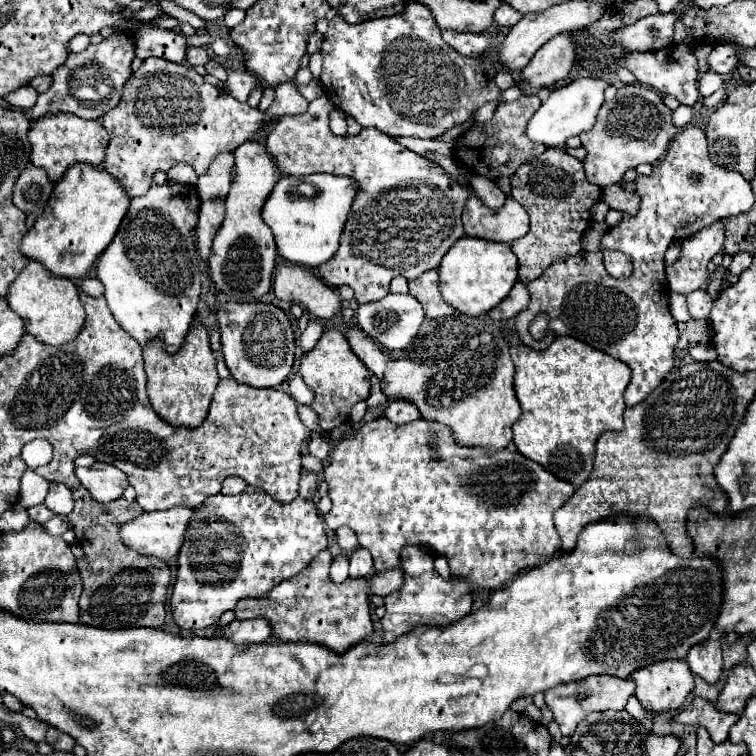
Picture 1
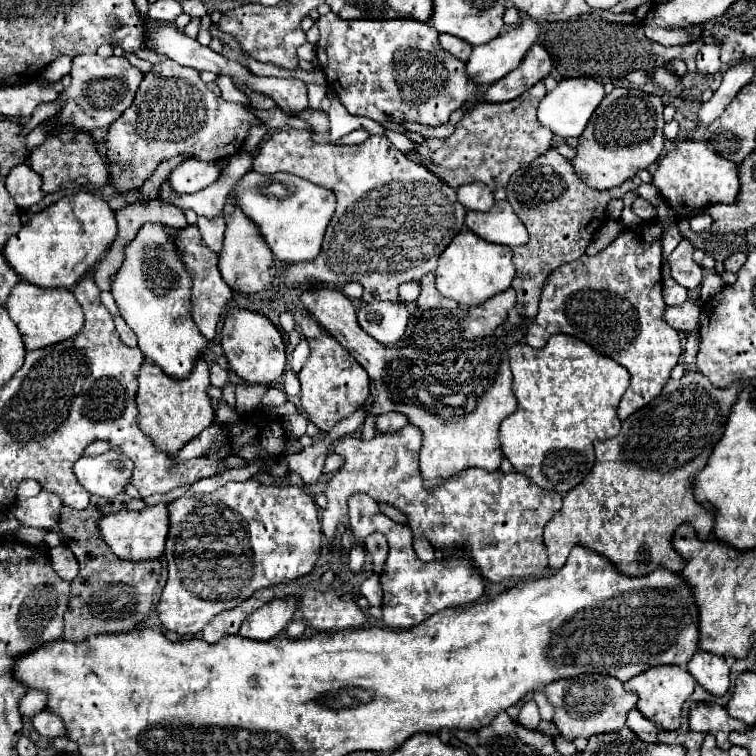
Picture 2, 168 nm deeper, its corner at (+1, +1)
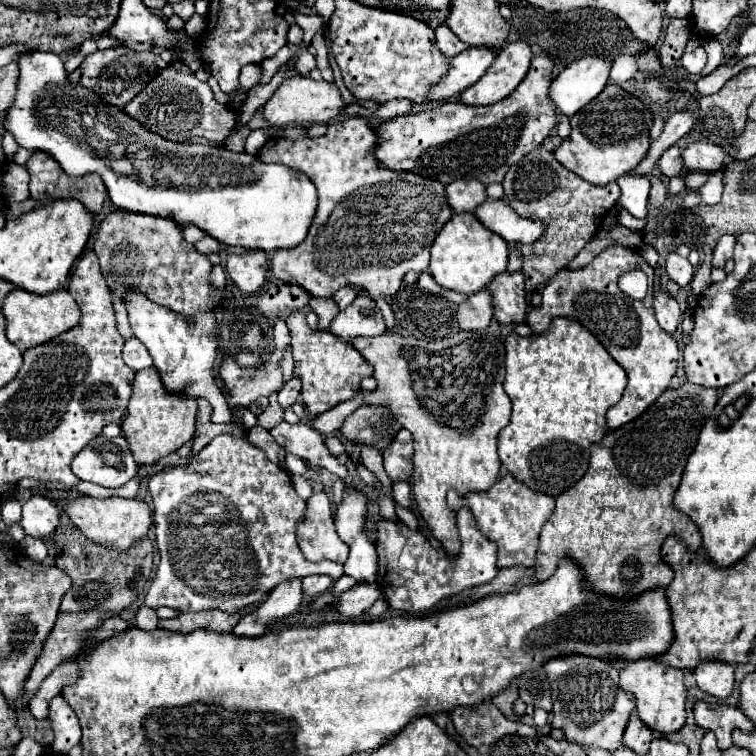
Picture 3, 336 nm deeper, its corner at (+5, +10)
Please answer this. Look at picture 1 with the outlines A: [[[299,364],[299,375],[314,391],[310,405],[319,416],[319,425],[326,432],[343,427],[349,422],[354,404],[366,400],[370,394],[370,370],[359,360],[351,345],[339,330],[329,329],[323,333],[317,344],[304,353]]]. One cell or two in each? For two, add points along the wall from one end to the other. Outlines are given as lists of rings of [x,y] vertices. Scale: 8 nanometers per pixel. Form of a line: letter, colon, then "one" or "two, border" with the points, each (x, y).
A: one

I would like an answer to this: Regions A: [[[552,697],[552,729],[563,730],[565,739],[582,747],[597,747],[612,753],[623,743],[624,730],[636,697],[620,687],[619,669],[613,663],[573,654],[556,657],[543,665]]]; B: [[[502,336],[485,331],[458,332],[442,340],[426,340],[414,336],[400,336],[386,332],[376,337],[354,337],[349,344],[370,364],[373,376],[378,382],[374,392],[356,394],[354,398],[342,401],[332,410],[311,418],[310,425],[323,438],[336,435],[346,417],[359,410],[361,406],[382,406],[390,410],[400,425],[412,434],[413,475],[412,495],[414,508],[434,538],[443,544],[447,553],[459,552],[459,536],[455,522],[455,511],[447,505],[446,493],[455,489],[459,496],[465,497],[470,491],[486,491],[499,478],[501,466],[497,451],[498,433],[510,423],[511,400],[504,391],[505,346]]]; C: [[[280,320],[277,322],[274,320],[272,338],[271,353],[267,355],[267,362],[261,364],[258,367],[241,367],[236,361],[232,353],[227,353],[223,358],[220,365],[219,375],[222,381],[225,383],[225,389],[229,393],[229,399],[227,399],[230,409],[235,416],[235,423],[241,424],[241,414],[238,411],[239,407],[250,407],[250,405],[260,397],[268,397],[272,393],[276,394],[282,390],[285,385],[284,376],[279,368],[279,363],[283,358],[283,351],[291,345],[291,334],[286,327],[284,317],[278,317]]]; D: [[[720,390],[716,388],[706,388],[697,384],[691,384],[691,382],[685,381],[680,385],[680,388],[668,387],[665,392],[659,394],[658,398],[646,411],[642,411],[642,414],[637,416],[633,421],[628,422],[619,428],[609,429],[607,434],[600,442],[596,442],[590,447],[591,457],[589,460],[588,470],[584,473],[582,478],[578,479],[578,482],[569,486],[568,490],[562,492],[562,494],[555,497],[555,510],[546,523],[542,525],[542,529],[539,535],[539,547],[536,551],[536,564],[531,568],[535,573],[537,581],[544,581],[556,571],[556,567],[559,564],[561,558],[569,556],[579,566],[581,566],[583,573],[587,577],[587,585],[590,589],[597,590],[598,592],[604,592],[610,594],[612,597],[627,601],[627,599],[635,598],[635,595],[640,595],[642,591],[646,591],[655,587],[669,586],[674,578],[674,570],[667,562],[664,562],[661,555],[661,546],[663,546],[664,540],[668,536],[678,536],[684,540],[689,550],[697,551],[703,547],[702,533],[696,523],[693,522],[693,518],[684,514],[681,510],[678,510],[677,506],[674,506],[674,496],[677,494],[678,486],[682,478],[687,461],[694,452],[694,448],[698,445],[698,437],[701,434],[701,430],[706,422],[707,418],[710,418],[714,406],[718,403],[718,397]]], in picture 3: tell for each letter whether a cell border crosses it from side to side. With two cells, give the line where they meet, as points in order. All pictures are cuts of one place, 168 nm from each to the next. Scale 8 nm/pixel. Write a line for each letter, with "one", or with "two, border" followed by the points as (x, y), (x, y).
A: one
B: one
C: one
D: one

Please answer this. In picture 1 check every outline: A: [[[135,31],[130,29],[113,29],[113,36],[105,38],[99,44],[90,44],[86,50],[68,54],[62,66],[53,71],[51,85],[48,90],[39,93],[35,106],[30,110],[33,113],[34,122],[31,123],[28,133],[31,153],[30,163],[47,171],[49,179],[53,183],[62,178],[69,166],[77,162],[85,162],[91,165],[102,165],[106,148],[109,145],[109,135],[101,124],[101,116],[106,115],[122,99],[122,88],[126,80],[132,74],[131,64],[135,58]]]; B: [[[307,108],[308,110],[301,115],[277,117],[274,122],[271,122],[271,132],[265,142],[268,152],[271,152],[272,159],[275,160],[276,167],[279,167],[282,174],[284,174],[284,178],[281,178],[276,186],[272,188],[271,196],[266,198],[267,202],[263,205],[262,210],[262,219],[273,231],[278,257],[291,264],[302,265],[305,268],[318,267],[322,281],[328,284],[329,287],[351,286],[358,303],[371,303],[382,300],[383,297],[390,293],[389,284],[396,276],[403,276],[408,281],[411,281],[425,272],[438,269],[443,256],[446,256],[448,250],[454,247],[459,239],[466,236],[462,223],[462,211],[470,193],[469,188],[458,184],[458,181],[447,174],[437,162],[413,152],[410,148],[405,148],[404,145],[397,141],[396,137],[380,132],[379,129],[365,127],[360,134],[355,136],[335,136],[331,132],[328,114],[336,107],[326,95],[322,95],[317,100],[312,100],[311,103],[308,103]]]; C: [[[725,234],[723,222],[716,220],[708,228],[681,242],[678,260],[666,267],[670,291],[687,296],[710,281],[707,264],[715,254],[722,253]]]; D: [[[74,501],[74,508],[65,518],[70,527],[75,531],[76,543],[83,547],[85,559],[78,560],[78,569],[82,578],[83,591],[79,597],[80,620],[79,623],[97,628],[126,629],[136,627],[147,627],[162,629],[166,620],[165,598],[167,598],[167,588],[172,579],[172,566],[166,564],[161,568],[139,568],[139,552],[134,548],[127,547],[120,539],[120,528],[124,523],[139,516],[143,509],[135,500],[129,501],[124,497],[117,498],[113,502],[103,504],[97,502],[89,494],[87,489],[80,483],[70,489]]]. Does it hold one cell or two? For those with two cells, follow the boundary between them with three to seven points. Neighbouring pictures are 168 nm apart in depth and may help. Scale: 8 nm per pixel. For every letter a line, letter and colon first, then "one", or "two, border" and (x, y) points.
A: two, border (35, 119), (40, 118), (44, 114), (69, 112), (83, 118), (99, 120)
B: two, border (284, 175), (314, 172), (346, 174), (358, 185), (336, 252), (317, 266)
C: one
D: one

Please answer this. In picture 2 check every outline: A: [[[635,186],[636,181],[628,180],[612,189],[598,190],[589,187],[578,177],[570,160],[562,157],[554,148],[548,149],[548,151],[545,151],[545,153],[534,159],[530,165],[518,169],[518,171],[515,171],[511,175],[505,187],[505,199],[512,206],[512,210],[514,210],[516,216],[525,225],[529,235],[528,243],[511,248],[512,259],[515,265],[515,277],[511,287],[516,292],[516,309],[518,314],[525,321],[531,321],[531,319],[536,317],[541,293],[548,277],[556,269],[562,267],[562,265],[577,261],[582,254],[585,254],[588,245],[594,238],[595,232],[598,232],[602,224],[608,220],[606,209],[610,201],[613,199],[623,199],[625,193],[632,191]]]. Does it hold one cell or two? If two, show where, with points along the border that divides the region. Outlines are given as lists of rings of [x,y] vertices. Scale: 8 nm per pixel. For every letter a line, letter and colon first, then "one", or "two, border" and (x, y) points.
A: one

